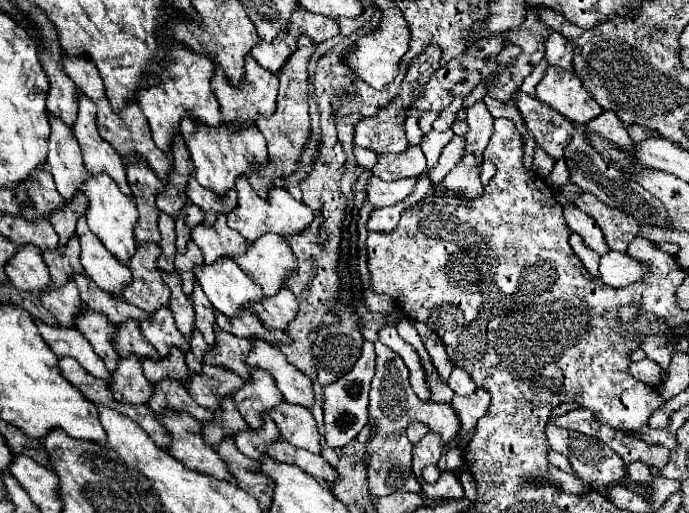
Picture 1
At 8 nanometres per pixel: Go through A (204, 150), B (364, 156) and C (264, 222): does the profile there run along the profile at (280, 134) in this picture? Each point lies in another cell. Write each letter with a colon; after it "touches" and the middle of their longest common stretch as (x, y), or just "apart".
A: touches (265, 142)
B: apart
C: touches (256, 190)

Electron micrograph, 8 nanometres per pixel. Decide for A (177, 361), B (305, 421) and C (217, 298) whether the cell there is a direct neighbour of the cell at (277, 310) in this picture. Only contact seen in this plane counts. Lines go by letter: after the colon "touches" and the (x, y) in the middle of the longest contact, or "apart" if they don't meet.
A: apart
B: apart
C: touches (257, 301)

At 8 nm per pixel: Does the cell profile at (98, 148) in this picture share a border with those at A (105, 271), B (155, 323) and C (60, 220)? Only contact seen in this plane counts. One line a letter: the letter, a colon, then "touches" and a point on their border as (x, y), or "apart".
A: apart
B: apart
C: apart

